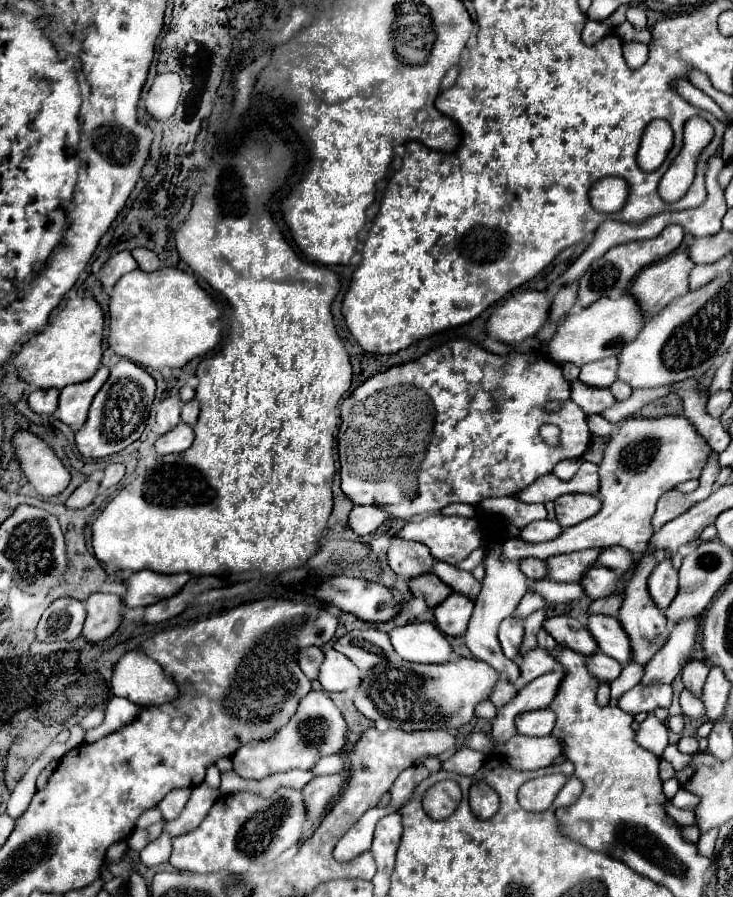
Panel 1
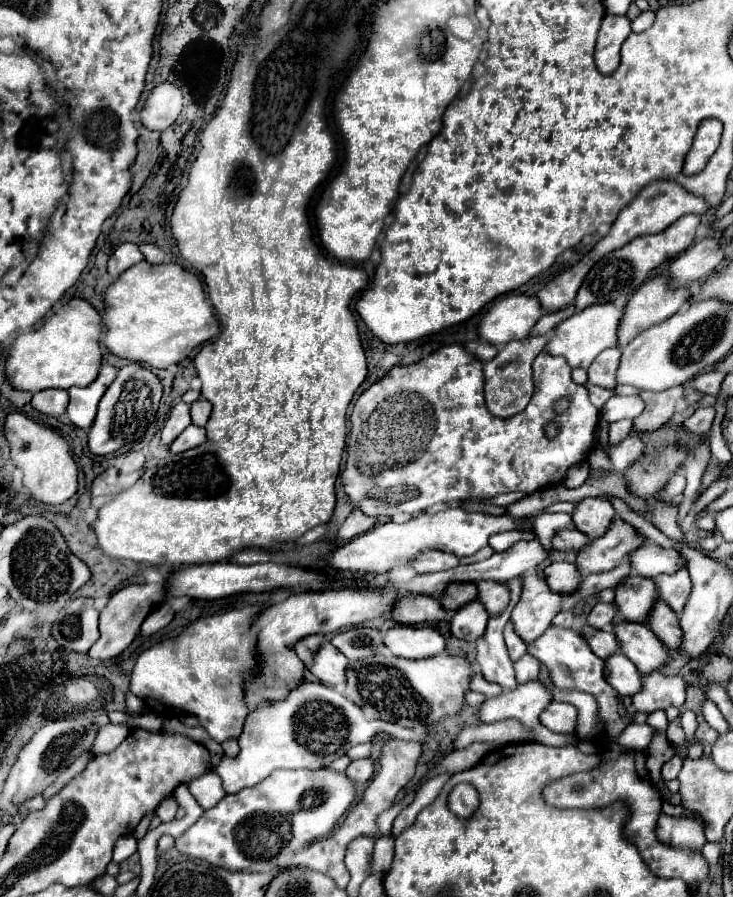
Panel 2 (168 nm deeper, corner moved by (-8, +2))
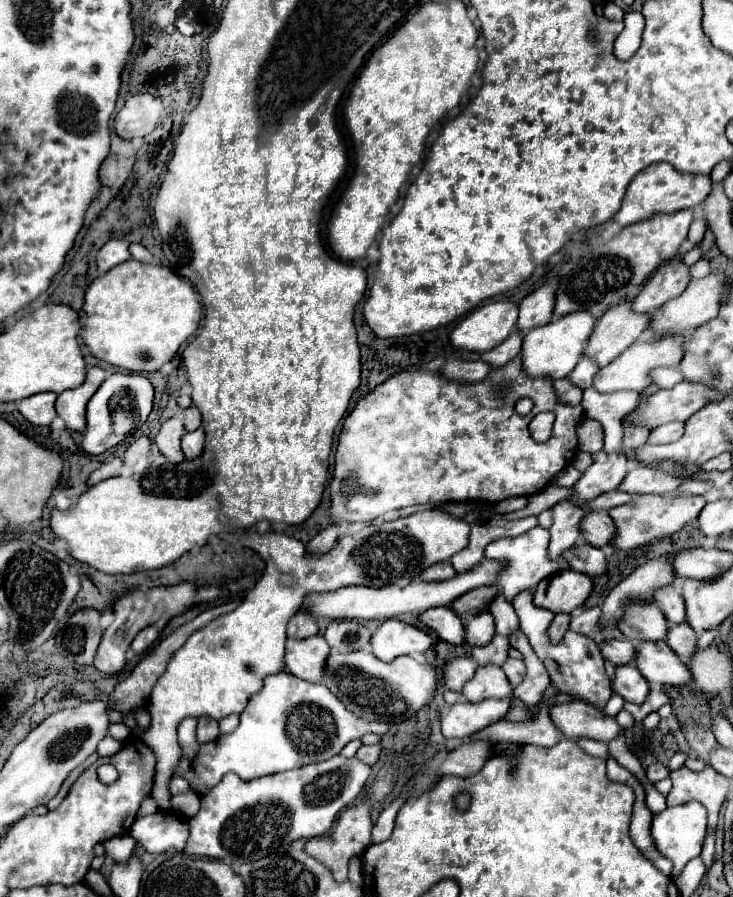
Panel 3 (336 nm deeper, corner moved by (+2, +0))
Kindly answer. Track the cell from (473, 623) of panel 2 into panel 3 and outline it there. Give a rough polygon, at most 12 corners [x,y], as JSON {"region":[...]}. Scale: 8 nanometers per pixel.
{"region":[[481,611],[465,623],[465,645],[487,645],[495,633],[493,615]]}

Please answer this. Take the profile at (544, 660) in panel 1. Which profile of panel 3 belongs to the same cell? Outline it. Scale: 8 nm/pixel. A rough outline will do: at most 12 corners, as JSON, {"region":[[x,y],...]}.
{"region":[[519,659],[505,661],[505,671],[513,687],[525,677],[525,663]]}

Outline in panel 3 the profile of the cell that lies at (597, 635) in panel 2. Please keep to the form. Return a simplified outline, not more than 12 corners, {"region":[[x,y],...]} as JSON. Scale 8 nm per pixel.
{"region":[[605,641],[599,645],[603,659],[627,665],[635,659],[629,641]]}

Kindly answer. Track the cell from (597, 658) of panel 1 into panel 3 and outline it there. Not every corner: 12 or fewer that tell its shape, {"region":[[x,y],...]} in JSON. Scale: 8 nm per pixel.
{"region":[[633,663],[615,667],[611,687],[629,703],[641,703],[649,683]]}

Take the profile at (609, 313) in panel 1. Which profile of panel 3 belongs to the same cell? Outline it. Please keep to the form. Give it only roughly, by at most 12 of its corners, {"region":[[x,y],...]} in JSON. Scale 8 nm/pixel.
{"region":[[577,311],[523,337],[529,375],[567,377],[597,319]]}

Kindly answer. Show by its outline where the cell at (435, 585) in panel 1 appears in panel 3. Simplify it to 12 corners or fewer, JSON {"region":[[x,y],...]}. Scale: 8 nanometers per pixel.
{"region":[[477,587],[457,597],[451,609],[477,615],[495,597],[495,587]]}

